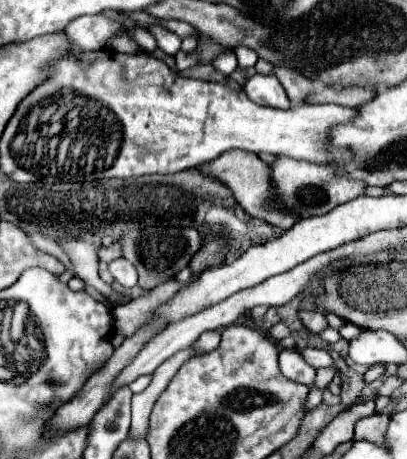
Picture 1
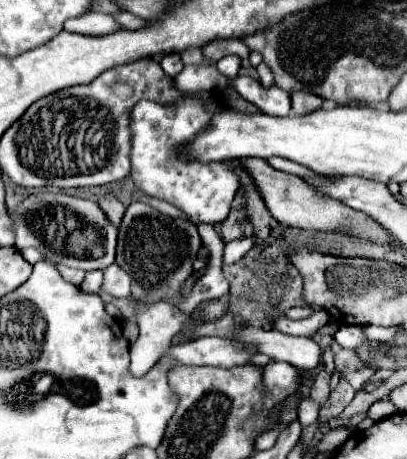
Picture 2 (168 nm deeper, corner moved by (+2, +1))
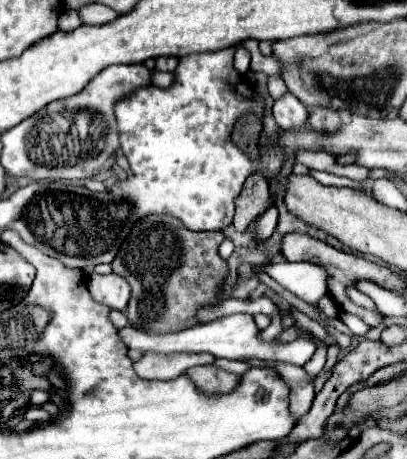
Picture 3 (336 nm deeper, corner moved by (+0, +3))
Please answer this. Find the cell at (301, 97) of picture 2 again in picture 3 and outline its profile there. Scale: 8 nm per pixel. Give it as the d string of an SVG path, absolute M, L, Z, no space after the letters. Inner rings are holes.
M312 108L310 110L310 118L308 118L308 124L314 128L314 130L320 130L320 132L328 132L328 130L338 130L342 126L342 120L338 116L336 110L332 108Z

